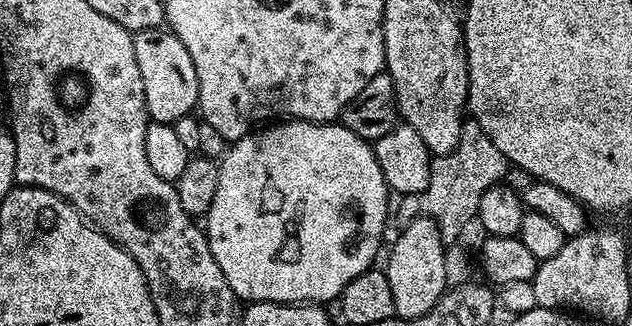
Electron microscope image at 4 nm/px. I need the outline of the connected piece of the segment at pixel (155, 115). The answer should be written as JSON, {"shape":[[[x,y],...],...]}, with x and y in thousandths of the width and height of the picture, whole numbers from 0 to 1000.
{"shape":[[[267,86],[222,92],[212,104],[215,199],[222,206],[222,245],[228,245],[228,307],[233,353],[242,371],[272,380],[285,356],[302,347],[313,319],[310,196],[297,172],[297,147]]]}

